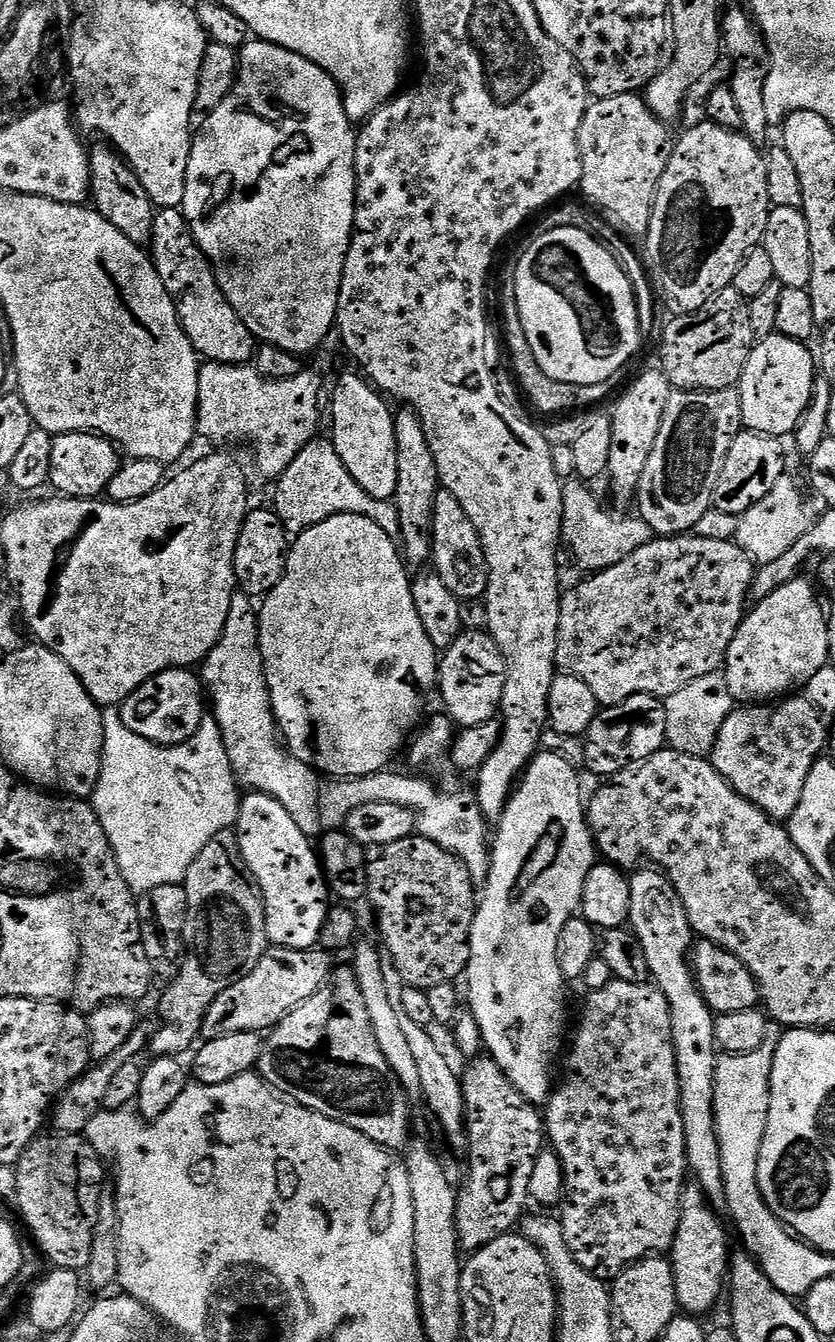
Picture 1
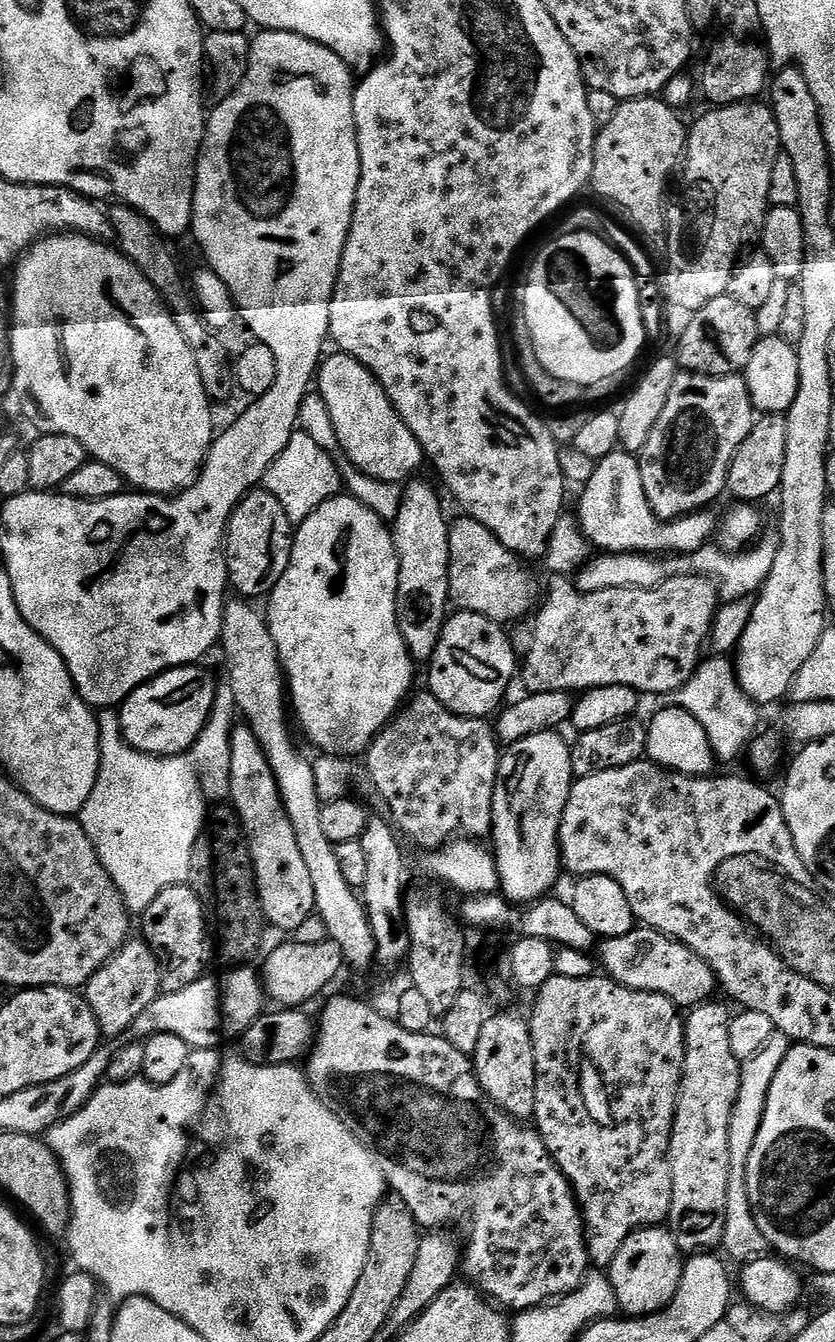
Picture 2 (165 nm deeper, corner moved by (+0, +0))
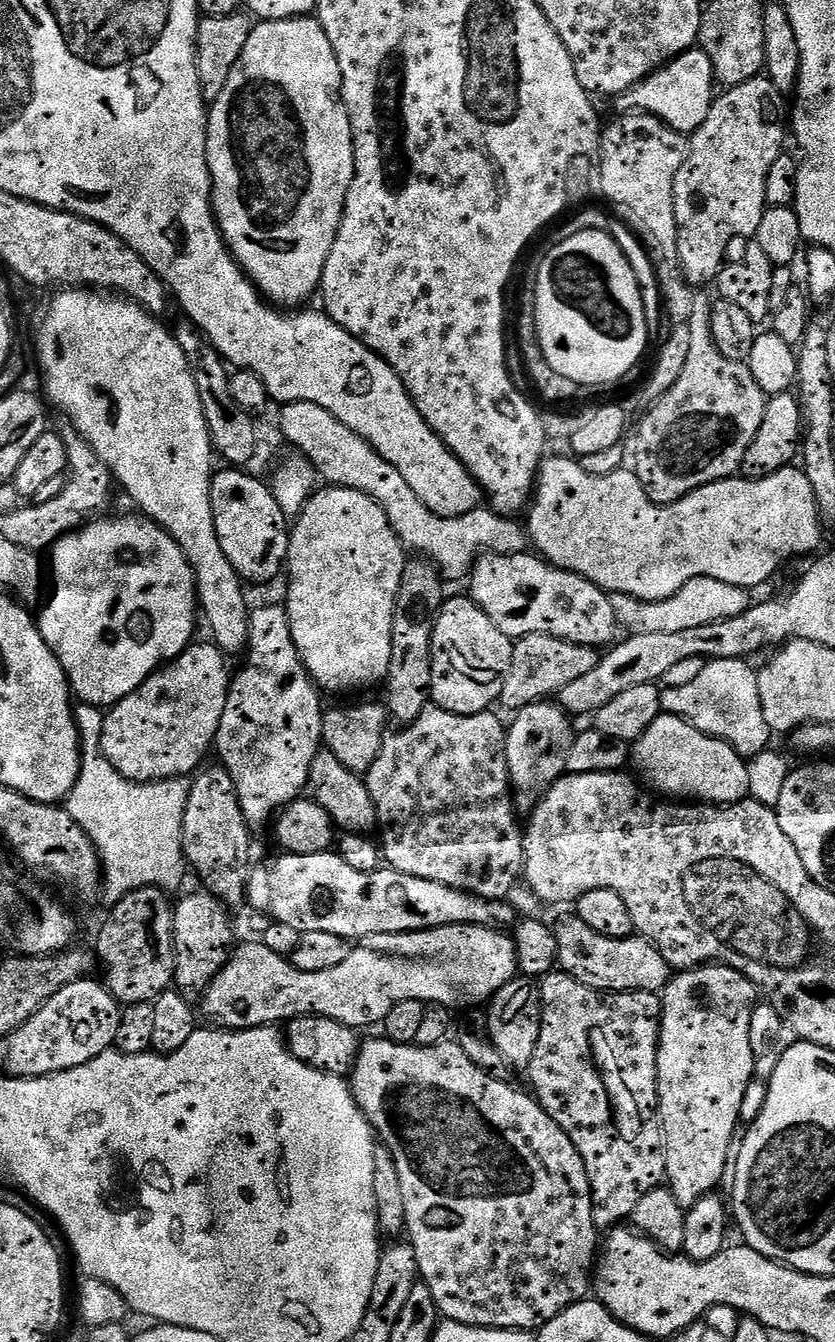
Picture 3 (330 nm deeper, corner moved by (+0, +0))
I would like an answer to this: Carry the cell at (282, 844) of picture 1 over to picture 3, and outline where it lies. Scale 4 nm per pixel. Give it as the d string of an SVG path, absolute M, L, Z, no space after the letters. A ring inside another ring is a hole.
M264 604L261 608L253 607L250 612L252 621L252 634L250 637L250 653L252 657L248 660L248 665L241 670L240 673L231 677L228 686L228 701L226 702L226 710L222 710L222 722L216 731L214 741L214 752L220 755L219 763L230 774L230 778L234 778L234 786L238 790L238 802L242 806L242 814L246 818L249 829L269 827L270 822L275 821L278 813L285 808L293 800L301 795L300 792L309 787L309 776L311 774L311 764L314 758L322 749L322 741L324 738L324 713L325 705L320 705L321 689L318 687L312 675L306 670L306 666L302 662L302 658L298 654L298 650L294 646L294 638L290 634L290 622L288 621L288 609L276 604Z

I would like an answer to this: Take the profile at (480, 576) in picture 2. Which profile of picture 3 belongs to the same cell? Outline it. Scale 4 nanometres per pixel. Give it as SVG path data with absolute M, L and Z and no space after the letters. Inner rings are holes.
M481 555L471 570L471 580L472 592L470 591L470 599L492 619L494 626L498 626L498 630L502 630L502 634L513 638L529 636L530 634L546 634L547 636L557 636L566 642L581 644L584 648L597 650L611 645L617 639L618 625L611 595L594 582L590 582L578 574L555 568L554 565L549 564L547 560L539 555Z

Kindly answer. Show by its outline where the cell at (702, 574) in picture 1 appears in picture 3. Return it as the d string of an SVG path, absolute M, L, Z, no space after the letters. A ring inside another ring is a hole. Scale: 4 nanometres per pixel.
M530 634L519 637L512 649L512 665L506 674L499 703L511 710L519 710L547 701L559 694L562 686L570 686L570 682L582 678L582 674L594 670L600 658L601 653L597 649L584 648L581 644L566 642L557 636Z

